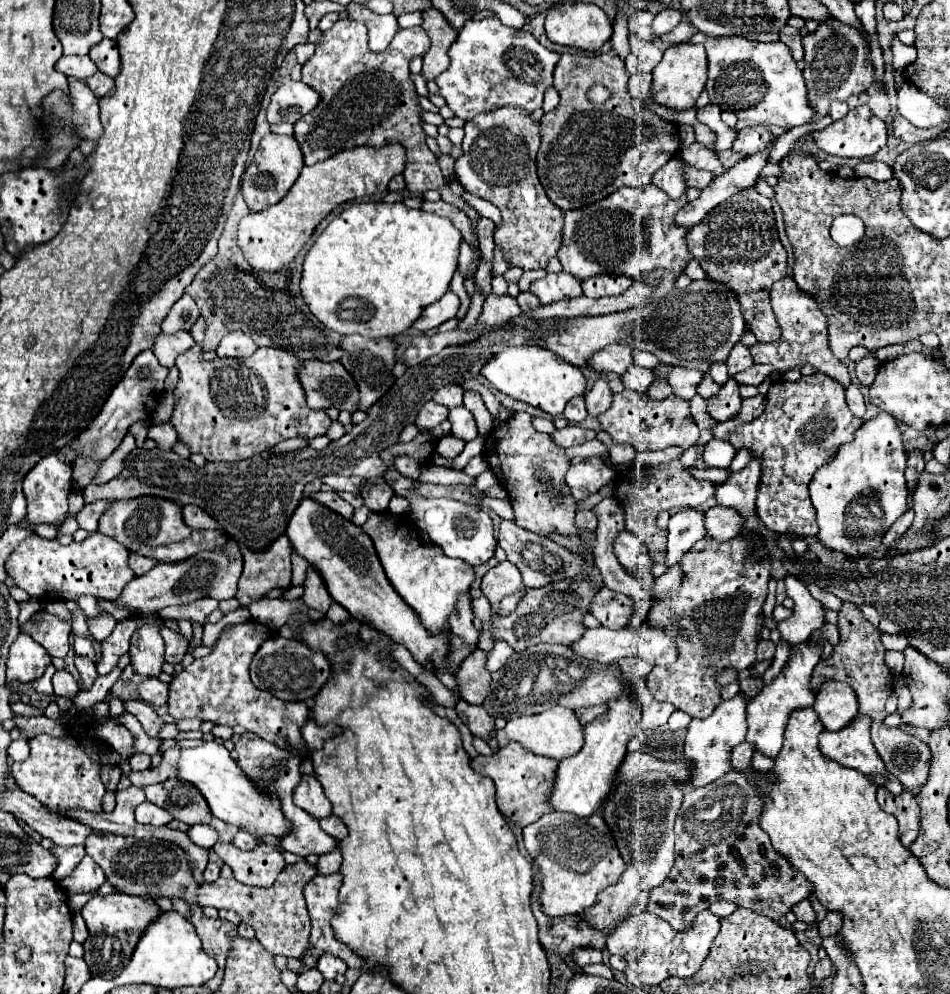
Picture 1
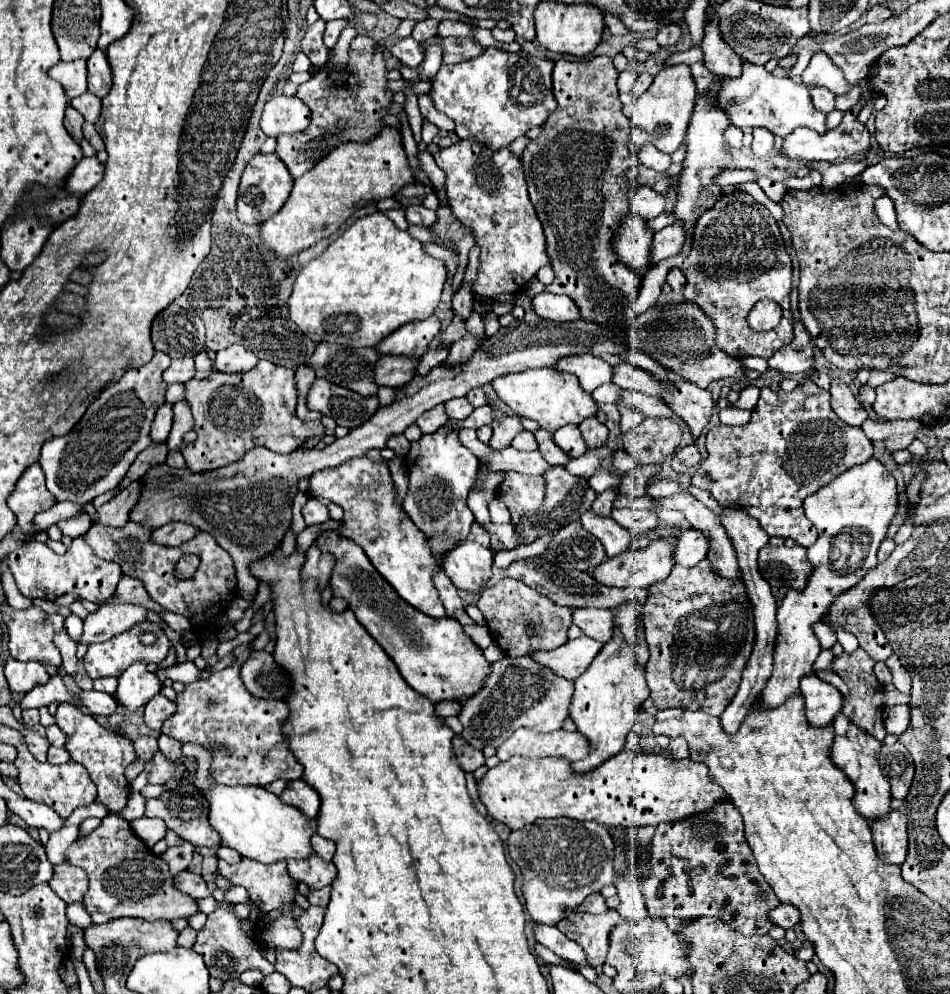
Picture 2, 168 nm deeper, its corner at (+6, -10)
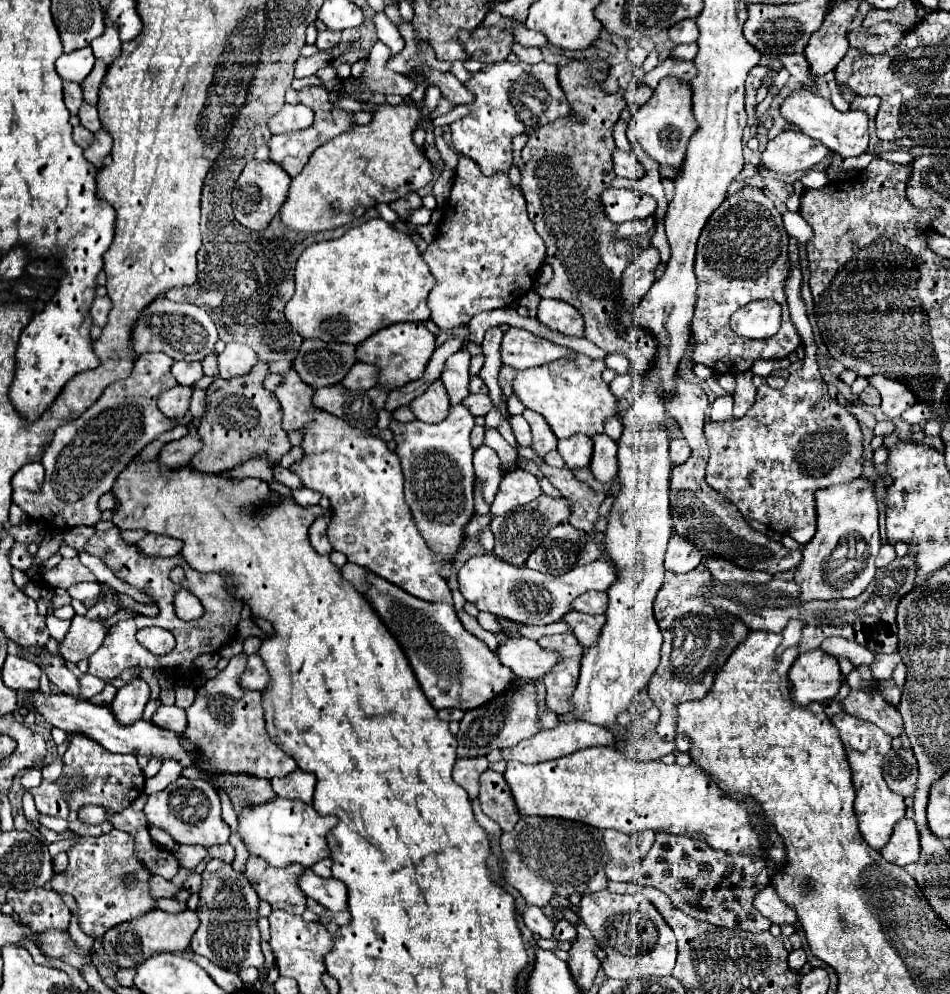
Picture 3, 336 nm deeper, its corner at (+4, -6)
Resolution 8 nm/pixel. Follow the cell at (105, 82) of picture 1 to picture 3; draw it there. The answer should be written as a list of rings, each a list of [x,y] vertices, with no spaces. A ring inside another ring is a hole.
[[[82,102],[80,106],[80,112],[78,112],[78,118],[80,118],[80,124],[92,132],[98,132],[100,130],[100,120],[98,120],[98,108],[90,102]]]

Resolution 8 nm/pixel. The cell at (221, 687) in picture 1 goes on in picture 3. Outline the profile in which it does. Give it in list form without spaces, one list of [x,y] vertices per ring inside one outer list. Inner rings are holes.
[[[232,656],[228,666],[210,678],[198,692],[188,714],[186,732],[182,740],[194,744],[196,754],[206,762],[206,768],[224,774],[250,774],[256,778],[288,776],[296,770],[296,762],[284,754],[268,736],[262,708],[262,692],[244,690],[240,686],[240,674],[244,672],[248,656]]]

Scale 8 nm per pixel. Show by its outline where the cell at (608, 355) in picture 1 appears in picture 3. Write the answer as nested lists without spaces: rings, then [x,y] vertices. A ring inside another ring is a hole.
[[[510,328],[504,334],[500,352],[502,352],[502,362],[516,370],[536,368],[562,358],[564,360],[578,358],[578,352],[566,346],[558,346],[550,340],[538,338],[532,332],[526,332],[522,328]]]

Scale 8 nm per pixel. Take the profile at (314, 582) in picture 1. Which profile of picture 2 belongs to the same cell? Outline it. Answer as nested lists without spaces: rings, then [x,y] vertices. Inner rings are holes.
[[[312,544],[306,552],[306,564],[304,564],[304,572],[302,578],[316,578],[318,580],[318,588],[324,590],[330,578],[330,572],[334,568],[334,556],[328,552],[322,552],[316,544]]]

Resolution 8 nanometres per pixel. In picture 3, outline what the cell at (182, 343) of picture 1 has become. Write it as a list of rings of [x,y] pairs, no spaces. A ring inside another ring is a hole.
[[[174,362],[172,374],[178,380],[178,384],[184,384],[184,386],[192,386],[196,380],[204,376],[200,362]]]

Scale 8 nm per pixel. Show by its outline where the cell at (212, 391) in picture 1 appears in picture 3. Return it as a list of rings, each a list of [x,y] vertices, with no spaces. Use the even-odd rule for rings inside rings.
[[[258,362],[248,374],[240,378],[216,378],[206,390],[206,410],[198,426],[202,438],[202,450],[192,456],[192,468],[196,472],[224,472],[238,466],[242,460],[256,452],[266,452],[274,464],[292,448],[288,434],[282,430],[282,410],[274,392],[264,388],[264,380],[270,376],[268,362]]]

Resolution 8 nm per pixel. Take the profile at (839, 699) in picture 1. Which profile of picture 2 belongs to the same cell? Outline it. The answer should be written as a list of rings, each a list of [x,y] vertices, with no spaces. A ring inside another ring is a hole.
[[[814,672],[806,674],[800,682],[800,692],[804,696],[804,712],[810,726],[828,726],[834,714],[842,708],[842,694],[828,682],[820,680]]]

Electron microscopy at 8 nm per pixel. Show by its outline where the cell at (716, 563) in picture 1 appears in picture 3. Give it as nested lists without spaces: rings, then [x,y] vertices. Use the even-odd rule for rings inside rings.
[[[704,564],[686,574],[672,574],[670,570],[666,570],[664,584],[654,600],[654,616],[664,634],[664,644],[660,664],[648,684],[648,696],[662,714],[656,732],[666,742],[674,742],[678,720],[676,706],[686,700],[704,698],[708,690],[712,690],[712,682],[720,666],[724,666],[732,650],[736,650],[746,634],[750,634],[750,628],[740,622],[740,618],[728,616],[724,614],[724,610],[718,610],[714,604],[708,602],[702,588],[712,586],[712,582],[714,578]]]

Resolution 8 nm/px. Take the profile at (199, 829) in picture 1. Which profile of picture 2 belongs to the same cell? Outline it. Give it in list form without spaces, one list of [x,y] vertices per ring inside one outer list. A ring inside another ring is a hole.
[[[184,842],[184,846],[168,848],[160,858],[170,866],[172,876],[176,876],[178,872],[182,872],[182,870],[188,868],[188,864],[192,860],[192,854],[194,854],[194,846],[190,846],[188,842]]]

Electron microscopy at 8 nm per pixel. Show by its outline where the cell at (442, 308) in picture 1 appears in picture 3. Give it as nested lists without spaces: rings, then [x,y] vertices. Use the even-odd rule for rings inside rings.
[[[402,322],[402,324],[392,324],[388,328],[378,330],[372,334],[368,340],[358,344],[358,360],[376,364],[380,366],[380,386],[392,390],[398,386],[404,386],[412,380],[422,378],[424,366],[428,364],[436,344],[434,344],[434,334],[426,328],[424,322]]]

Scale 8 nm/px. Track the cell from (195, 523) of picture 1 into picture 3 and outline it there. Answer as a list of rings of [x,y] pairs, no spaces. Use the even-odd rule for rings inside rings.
[[[146,534],[140,542],[138,542],[140,550],[146,556],[176,556],[182,550],[180,540],[164,536],[164,534]]]

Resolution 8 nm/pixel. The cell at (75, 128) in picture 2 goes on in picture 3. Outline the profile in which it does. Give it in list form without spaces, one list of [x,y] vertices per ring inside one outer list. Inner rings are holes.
[[[64,82],[64,102],[66,102],[66,108],[70,110],[70,114],[72,114],[72,116],[78,116],[78,108],[80,108],[80,104],[84,102],[80,84]]]

